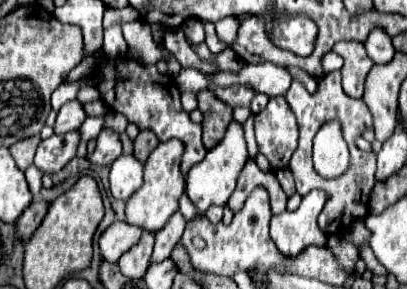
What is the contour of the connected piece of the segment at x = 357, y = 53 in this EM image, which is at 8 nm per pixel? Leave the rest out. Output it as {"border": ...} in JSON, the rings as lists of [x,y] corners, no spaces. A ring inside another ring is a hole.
{"border":[[[338,42],[334,52],[344,58],[342,86],[350,98],[362,98],[364,83],[374,62],[368,57],[365,46],[360,42]]]}

